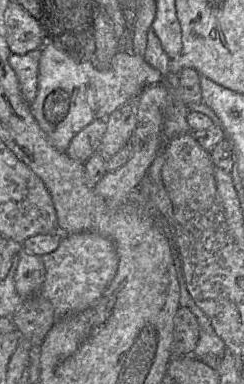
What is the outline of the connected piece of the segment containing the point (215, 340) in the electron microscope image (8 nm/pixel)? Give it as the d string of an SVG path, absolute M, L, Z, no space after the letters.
M175 252L175 270L179 286L179 307L187 308L196 318L199 337L192 356L199 360L206 357L221 357L226 350L222 339L215 333L209 318L201 311L190 296L182 274L181 265L177 252Z

